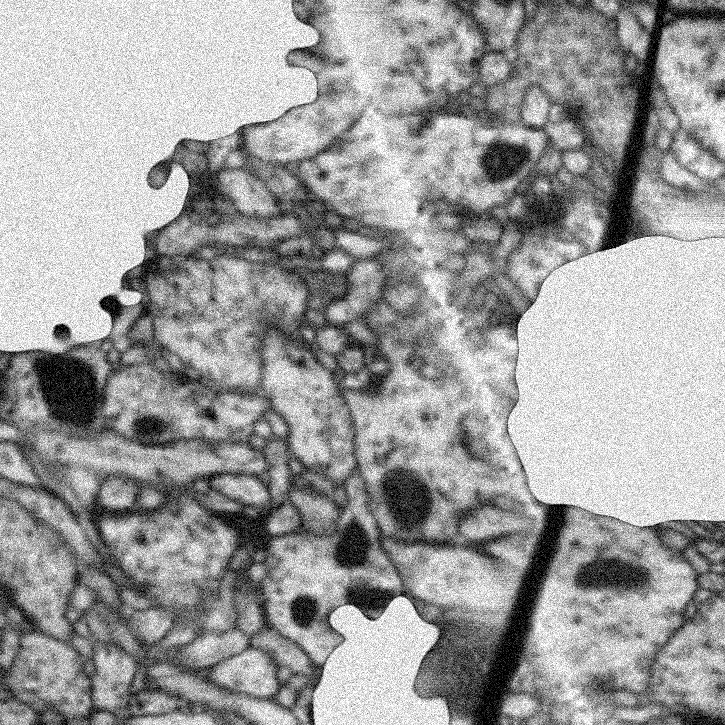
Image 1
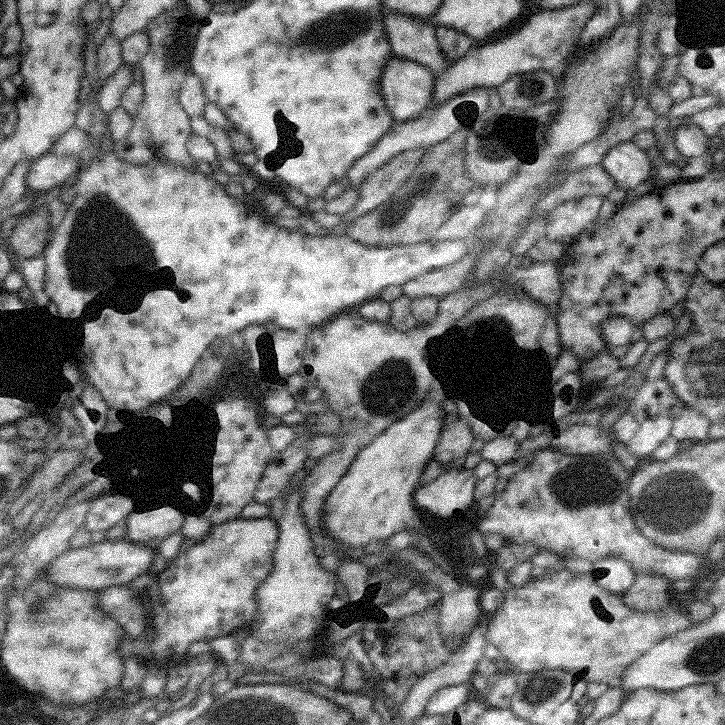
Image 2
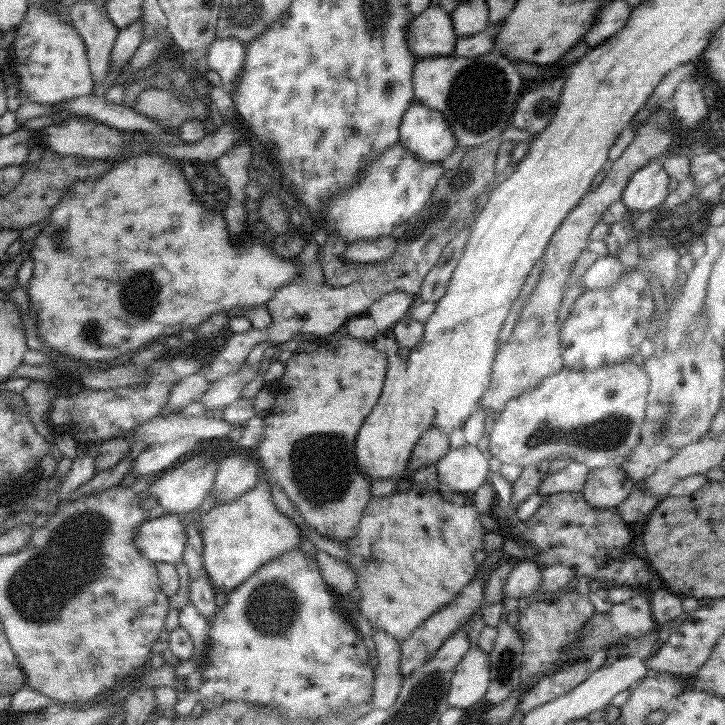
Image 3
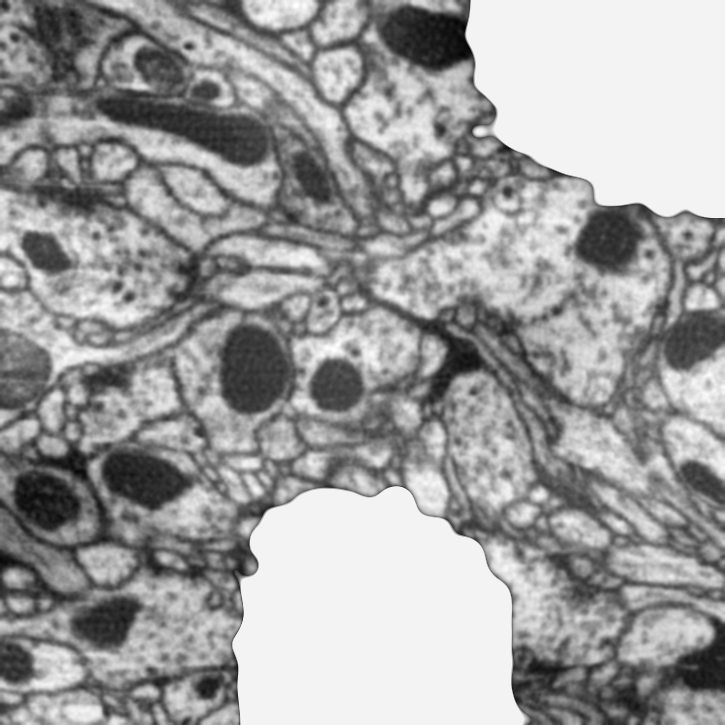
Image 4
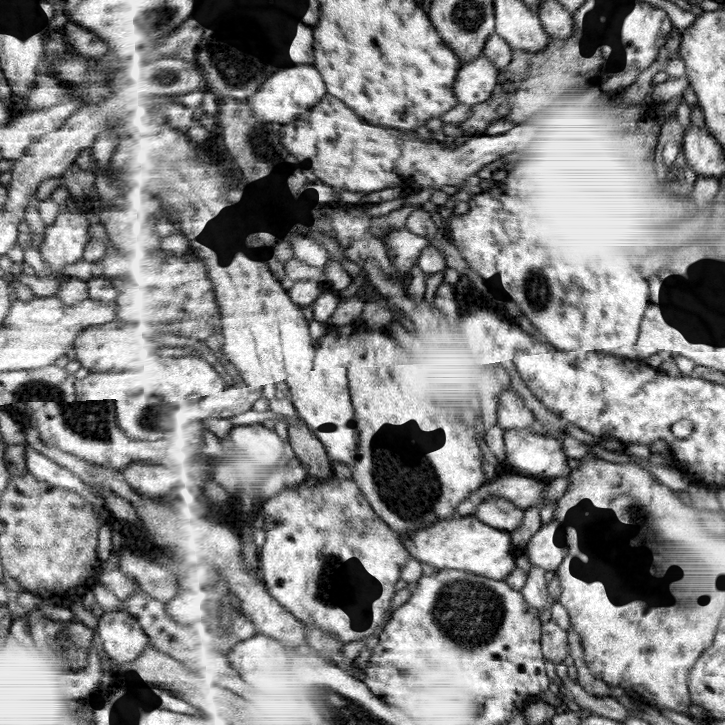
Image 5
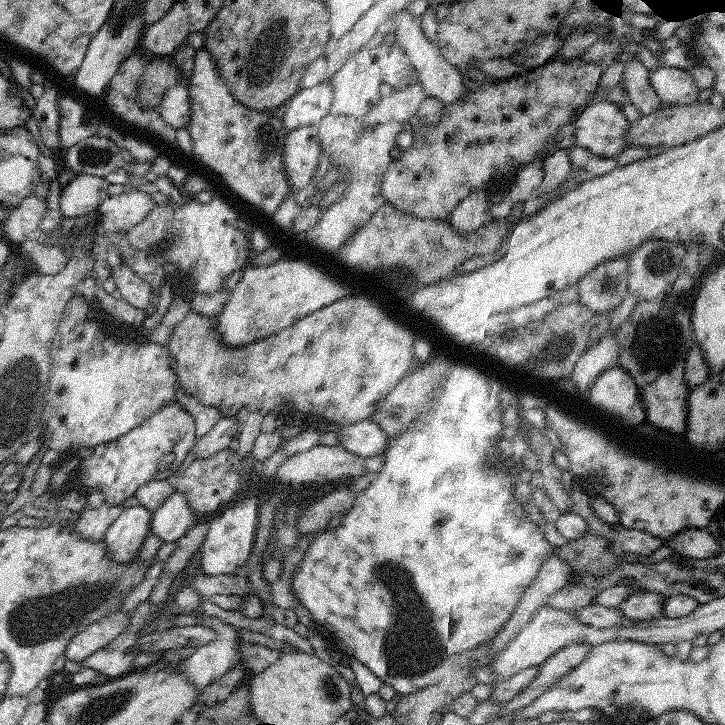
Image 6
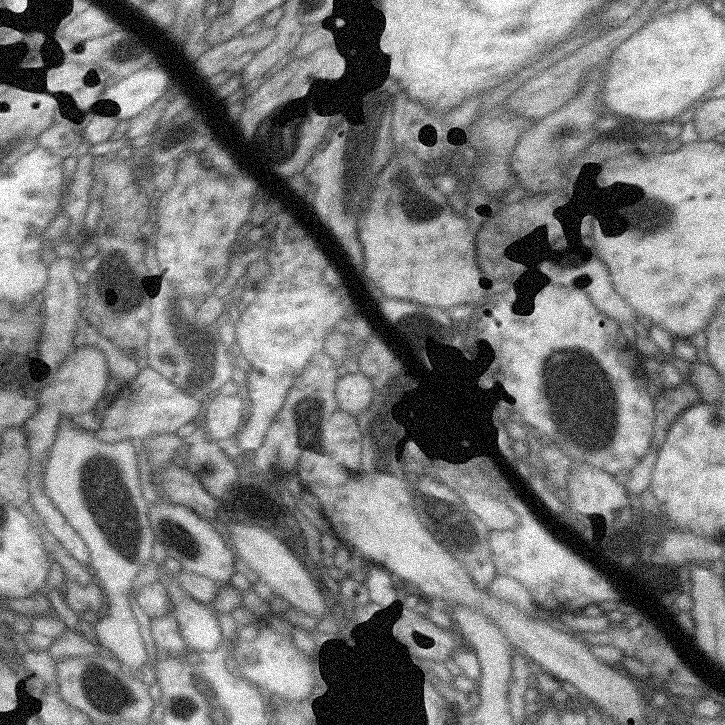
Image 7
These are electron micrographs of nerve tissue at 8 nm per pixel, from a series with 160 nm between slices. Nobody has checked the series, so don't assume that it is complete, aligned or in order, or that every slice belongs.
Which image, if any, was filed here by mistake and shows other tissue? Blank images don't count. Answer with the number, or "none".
7

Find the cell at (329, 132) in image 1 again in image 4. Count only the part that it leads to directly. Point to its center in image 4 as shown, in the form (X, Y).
(336, 74)

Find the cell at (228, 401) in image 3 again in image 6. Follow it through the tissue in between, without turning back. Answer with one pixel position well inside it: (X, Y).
(324, 462)

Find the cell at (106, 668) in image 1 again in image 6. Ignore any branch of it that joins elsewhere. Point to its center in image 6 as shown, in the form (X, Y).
(174, 111)

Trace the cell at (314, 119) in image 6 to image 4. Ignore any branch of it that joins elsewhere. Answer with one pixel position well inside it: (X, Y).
(51, 410)

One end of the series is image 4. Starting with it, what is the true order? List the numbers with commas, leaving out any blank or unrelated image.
4, 2, 6, 3, 5, 1

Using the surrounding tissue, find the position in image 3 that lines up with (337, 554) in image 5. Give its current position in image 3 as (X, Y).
(402, 561)

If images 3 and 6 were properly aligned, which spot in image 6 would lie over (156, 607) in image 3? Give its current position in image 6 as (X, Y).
(75, 513)

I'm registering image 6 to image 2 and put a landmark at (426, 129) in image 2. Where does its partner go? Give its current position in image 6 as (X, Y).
(591, 376)

